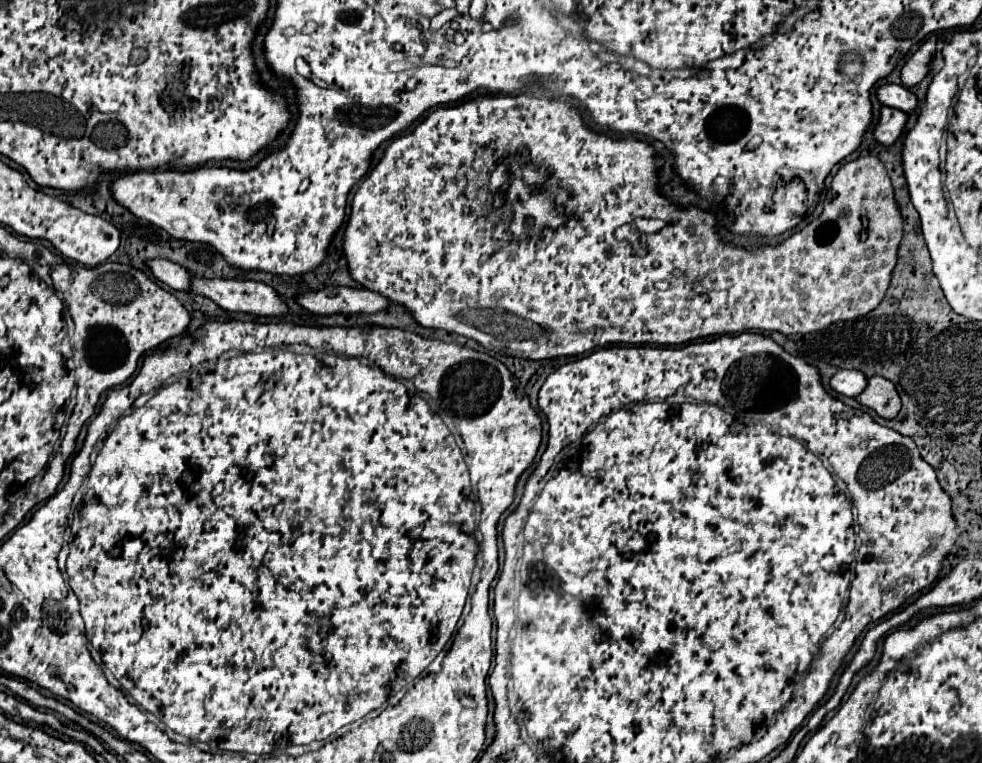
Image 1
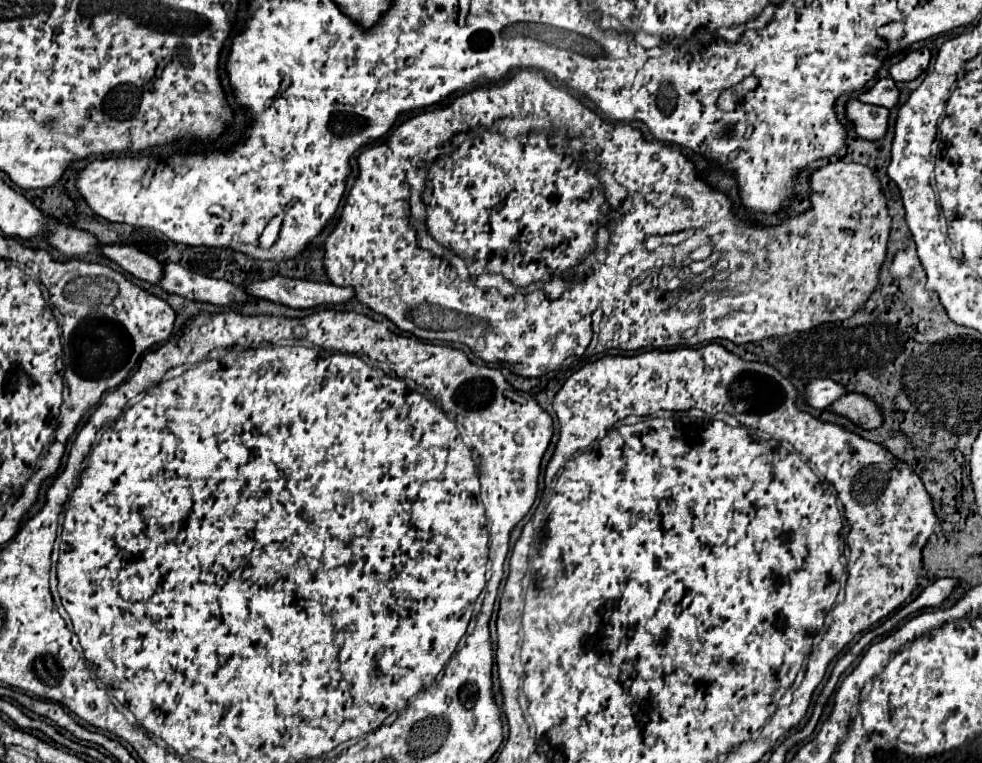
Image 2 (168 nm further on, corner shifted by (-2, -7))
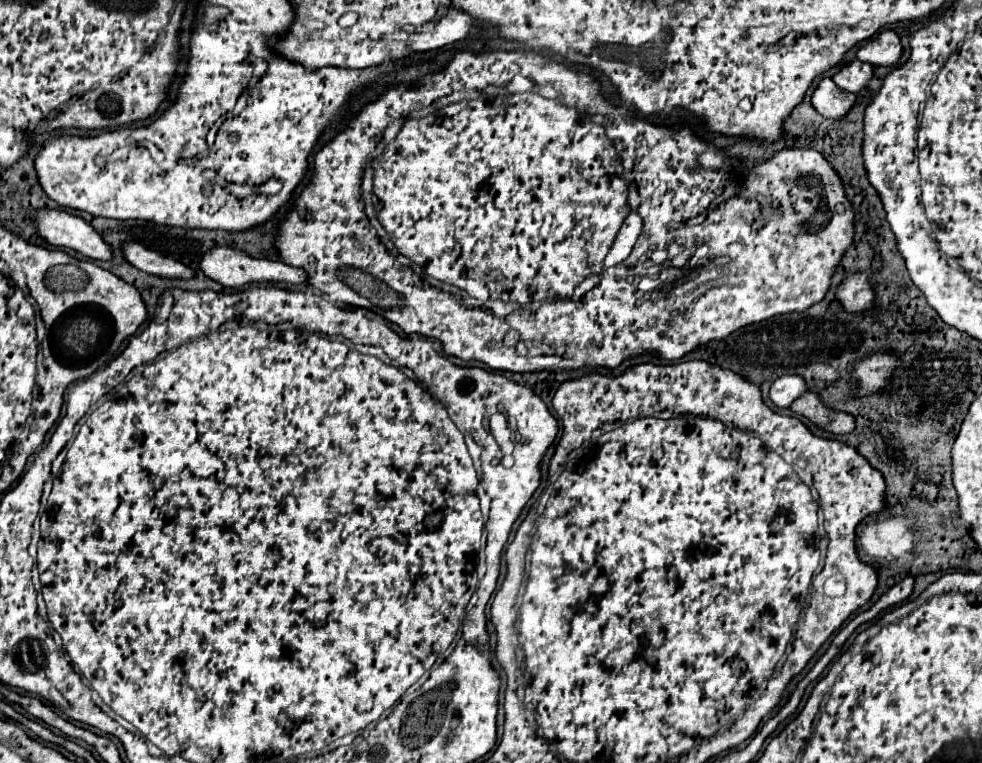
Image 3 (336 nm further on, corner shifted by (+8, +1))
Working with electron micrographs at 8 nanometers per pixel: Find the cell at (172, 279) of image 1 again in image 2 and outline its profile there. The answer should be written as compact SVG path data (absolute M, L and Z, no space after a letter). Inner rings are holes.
M104 244L104 256L114 260L118 266L122 266L132 276L146 280L150 284L160 284L160 280L164 276L164 266L156 258L152 258L146 252L140 252L132 246Z

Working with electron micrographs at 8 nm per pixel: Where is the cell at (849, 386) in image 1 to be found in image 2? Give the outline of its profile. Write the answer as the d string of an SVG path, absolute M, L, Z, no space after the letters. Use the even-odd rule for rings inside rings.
M810 380L806 386L806 402L814 408L828 408L832 402L836 402L840 396L846 394L846 388L834 380Z

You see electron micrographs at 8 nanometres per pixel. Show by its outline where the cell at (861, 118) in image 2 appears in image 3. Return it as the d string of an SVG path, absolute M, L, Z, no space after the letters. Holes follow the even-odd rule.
M824 76L818 82L818 88L812 92L812 106L816 108L818 114L826 116L826 118L834 118L840 120L842 116L846 116L846 112L854 106L856 96L852 92L844 92L840 90L832 78Z

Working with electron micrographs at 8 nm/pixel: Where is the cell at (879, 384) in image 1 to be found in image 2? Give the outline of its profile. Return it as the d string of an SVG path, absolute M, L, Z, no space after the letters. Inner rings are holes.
M850 392L850 394L842 396L840 400L836 400L836 404L832 404L830 408L834 412L850 418L854 424L860 424L862 428L868 428L868 430L878 428L884 422L882 408L866 394Z

